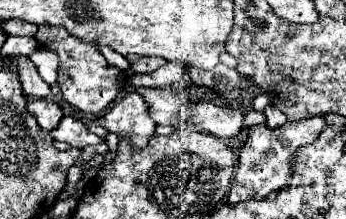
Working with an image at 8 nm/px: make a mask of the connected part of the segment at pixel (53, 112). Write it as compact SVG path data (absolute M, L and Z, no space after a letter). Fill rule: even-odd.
M31 99L29 111L35 115L37 123L45 131L53 131L63 117L63 109L55 101L47 101L47 99Z

